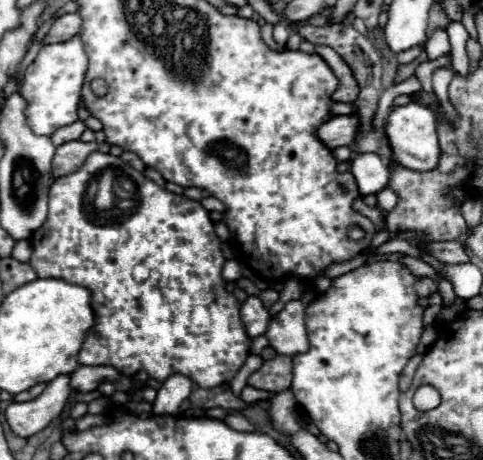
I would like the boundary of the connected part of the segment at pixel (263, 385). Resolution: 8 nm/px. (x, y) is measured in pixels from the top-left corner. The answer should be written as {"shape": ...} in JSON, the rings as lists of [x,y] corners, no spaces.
{"shape":[[[276,355],[250,375],[248,385],[266,391],[286,391],[292,383],[292,359],[286,355]]]}

